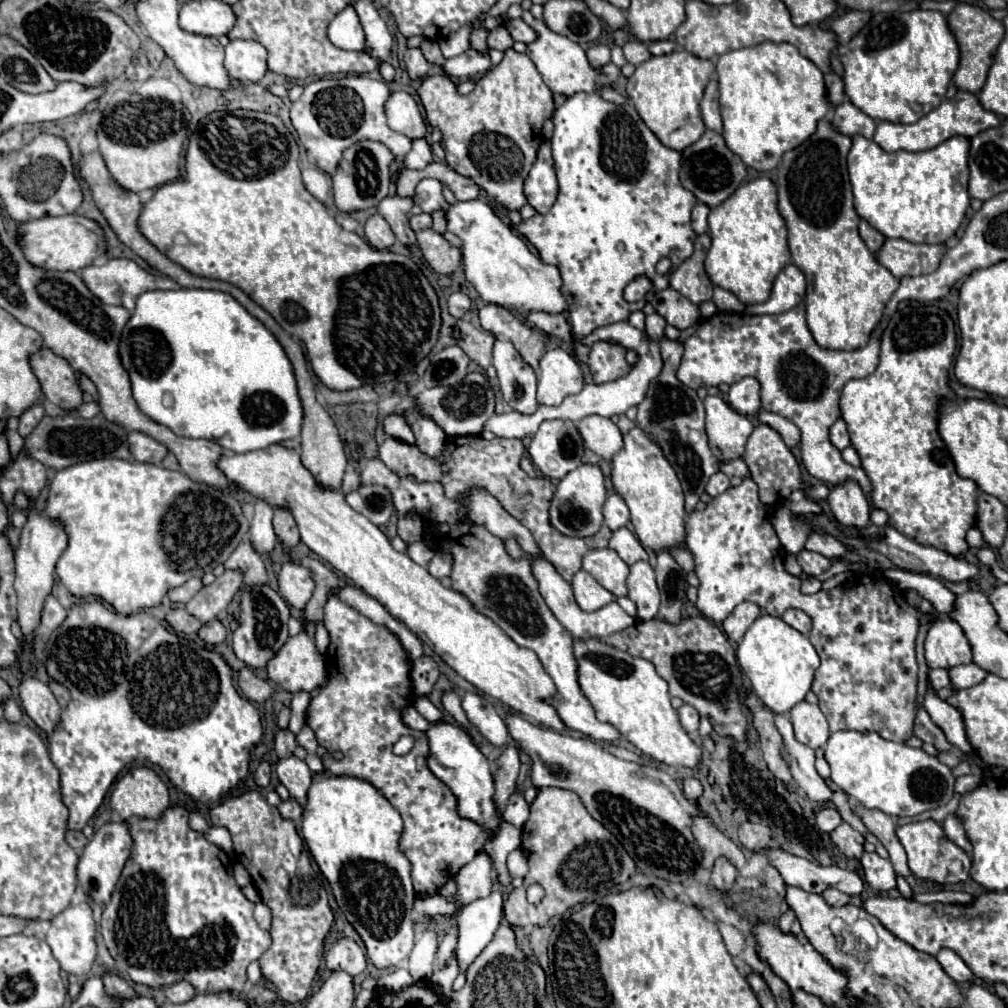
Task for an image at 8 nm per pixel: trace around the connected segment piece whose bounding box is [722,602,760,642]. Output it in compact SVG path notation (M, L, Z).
M742 602L734 608L734 612L724 620L722 628L726 632L726 636L734 642L740 642L746 634L746 630L750 628L750 624L760 616L760 608L752 602Z

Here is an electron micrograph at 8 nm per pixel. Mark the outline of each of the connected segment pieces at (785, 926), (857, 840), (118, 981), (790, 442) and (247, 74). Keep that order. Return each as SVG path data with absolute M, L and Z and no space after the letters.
M788 910L788 912L784 912L784 914L780 916L778 926L780 926L782 932L800 932L800 930L802 930L802 928L800 928L800 922L798 922L798 918L796 918L796 914L794 914L792 910Z
M846 822L840 824L830 836L832 836L832 842L838 846L838 850L848 858L860 860L860 856L864 854L864 836L856 832L850 824Z
M106 974L104 976L104 988L110 996L116 996L116 998L132 998L134 996L134 990L118 974Z
M760 410L758 414L758 422L764 422L768 426L772 426L786 442L788 448L794 448L798 442L800 442L800 430L796 428L796 424L792 424L790 420L778 416L778 414L772 414L772 412L766 412L766 410Z
M232 40L226 46L224 66L234 80L258 82L268 72L266 48L254 40Z

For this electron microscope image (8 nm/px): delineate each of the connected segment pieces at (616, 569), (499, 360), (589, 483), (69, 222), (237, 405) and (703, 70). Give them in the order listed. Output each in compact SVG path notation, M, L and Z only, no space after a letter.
M594 548L582 558L582 568L594 576L616 598L626 596L628 566L612 548Z
M496 340L494 366L498 370L498 380L500 380L500 390L502 390L504 402L516 412L534 414L538 408L536 374L518 356L514 344L504 342L504 340Z
M580 464L574 472L568 472L558 482L550 506L550 522L556 530L560 530L566 536L594 536L604 522L602 518L604 502L606 502L606 486L600 468L592 464Z
M68 214L68 216L46 216L30 222L22 222L18 228L20 248L24 252L24 258L32 266L40 266L46 270L72 270L78 272L84 266L90 266L96 258L104 256L106 252L98 252L104 248L104 234L102 228L84 216Z
M180 288L180 290L150 290L138 296L136 300L136 310L128 324L122 330L122 340L120 340L120 356L122 364L130 374L132 380L132 392L134 400L138 402L138 408L156 420L162 426L168 426L174 434L186 436L186 438L206 438L206 440L216 440L222 448L232 450L232 452L250 452L250 450L260 450L270 444L278 444L290 438L300 436L300 426L302 426L302 404L292 372L292 364L280 346L280 342L272 336L272 332L254 316L246 312L230 294L216 292L216 290L196 290L196 288Z
M676 50L664 56L652 56L644 64L636 66L636 72L628 78L626 92L644 124L656 134L656 138L674 150L684 150L694 144L706 130L700 116L700 100L708 84L714 64L690 56L686 50Z

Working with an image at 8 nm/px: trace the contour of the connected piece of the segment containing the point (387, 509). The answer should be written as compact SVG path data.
M360 486L356 492L346 494L346 502L376 526L384 526L394 514L392 496L382 486Z

